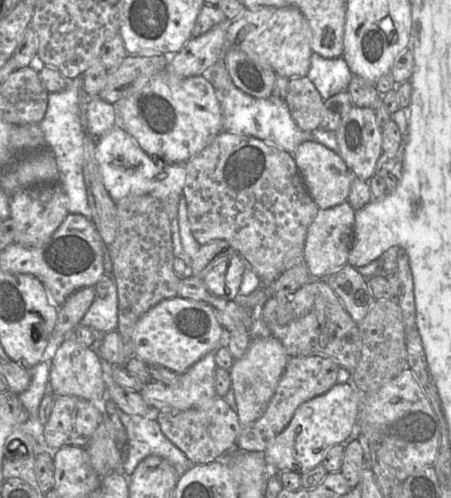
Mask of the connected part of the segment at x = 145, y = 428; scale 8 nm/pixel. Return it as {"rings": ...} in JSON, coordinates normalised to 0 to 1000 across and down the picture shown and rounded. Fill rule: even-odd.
{"rings":[[[262,817],[264,841],[284,876],[284,912],[271,950],[286,958],[324,918],[341,914],[370,924],[404,954],[424,936],[424,926],[357,865],[344,837],[279,831]]]}

